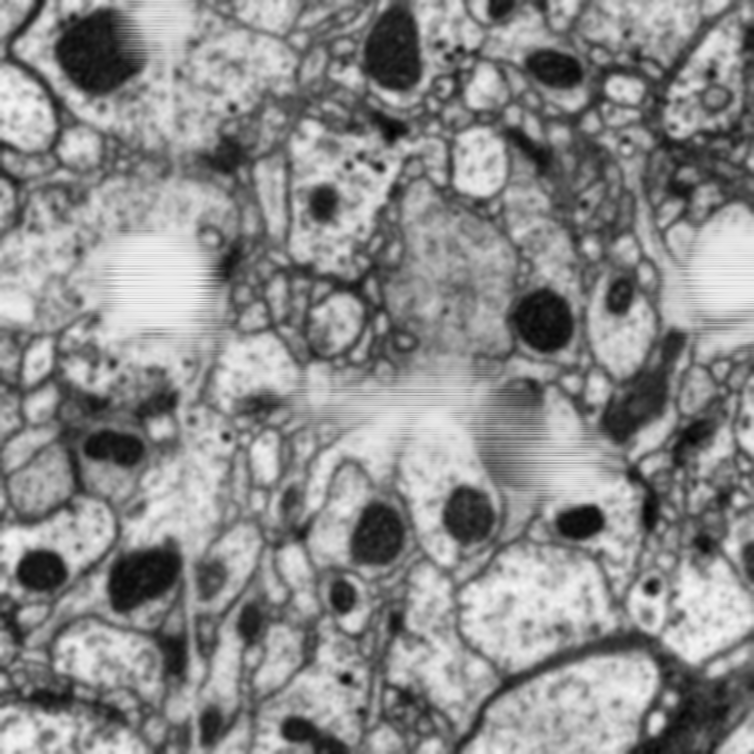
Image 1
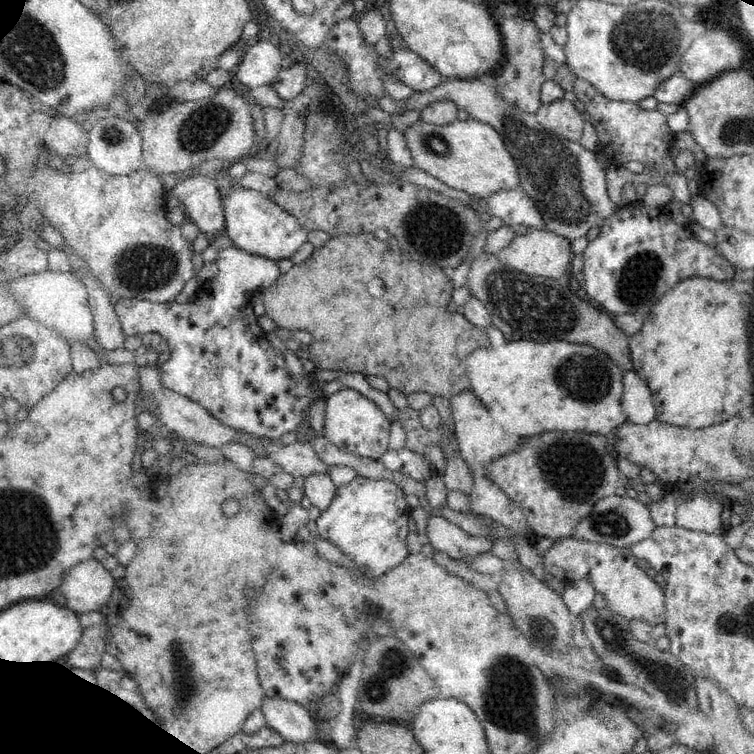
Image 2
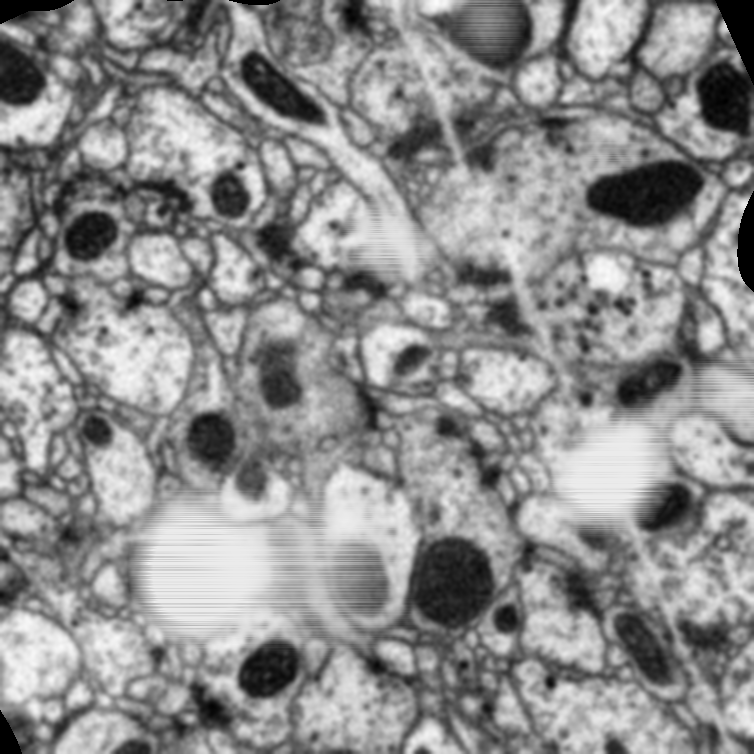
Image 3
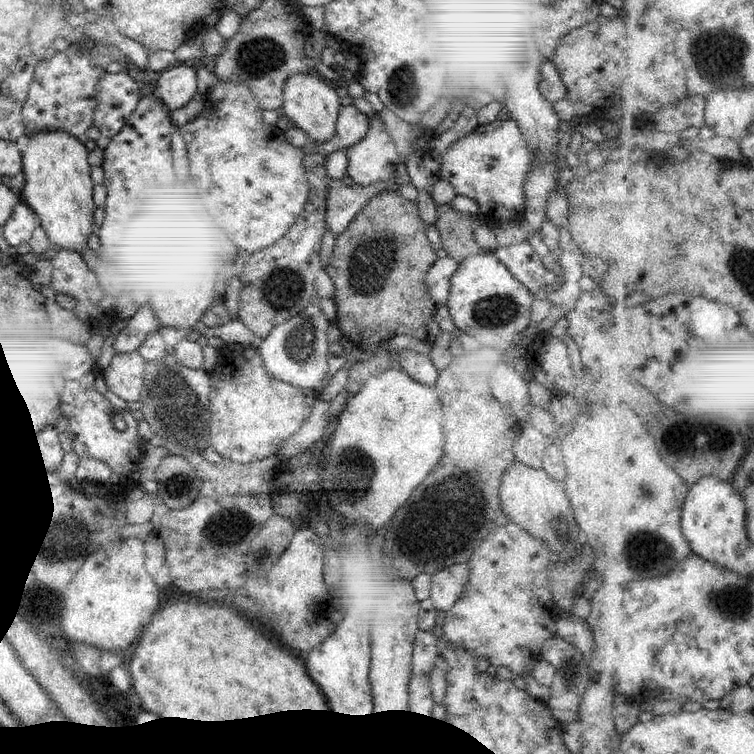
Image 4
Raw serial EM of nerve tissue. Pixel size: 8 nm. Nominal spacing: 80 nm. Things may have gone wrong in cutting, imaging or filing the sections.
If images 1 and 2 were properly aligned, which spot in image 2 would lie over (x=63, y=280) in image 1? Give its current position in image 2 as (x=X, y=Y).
(x=212, y=656)

